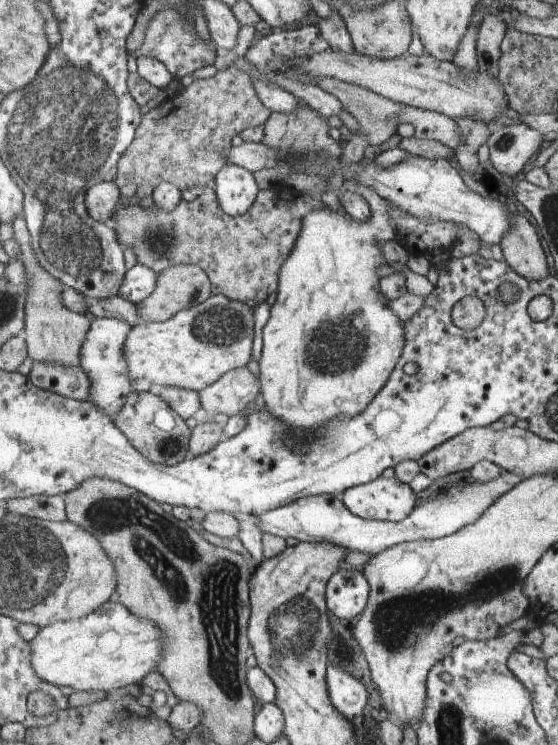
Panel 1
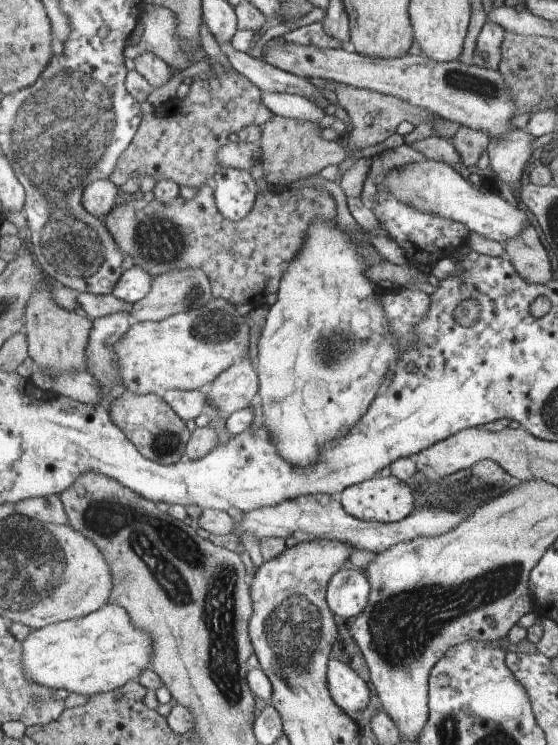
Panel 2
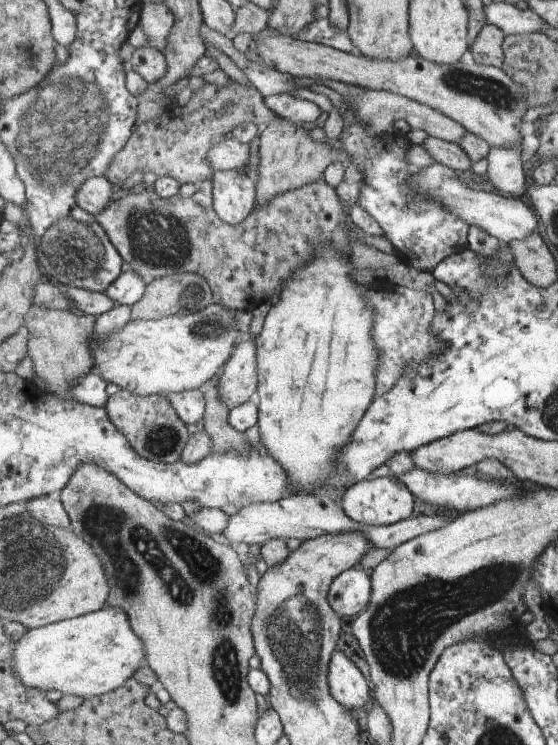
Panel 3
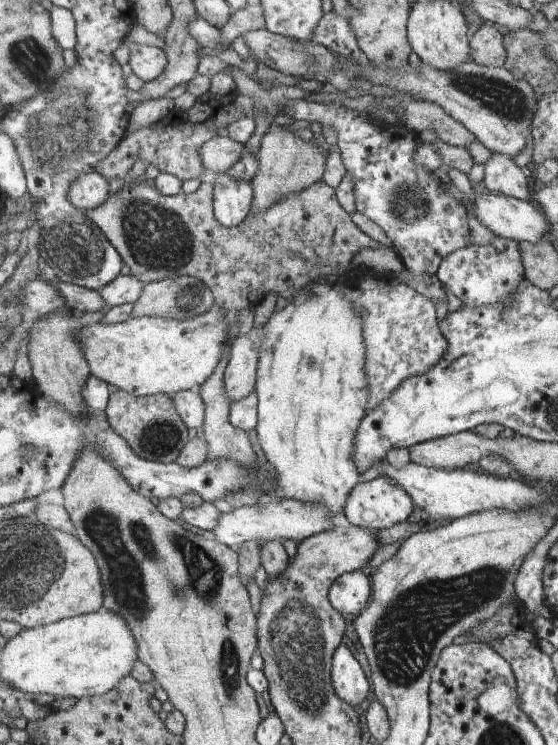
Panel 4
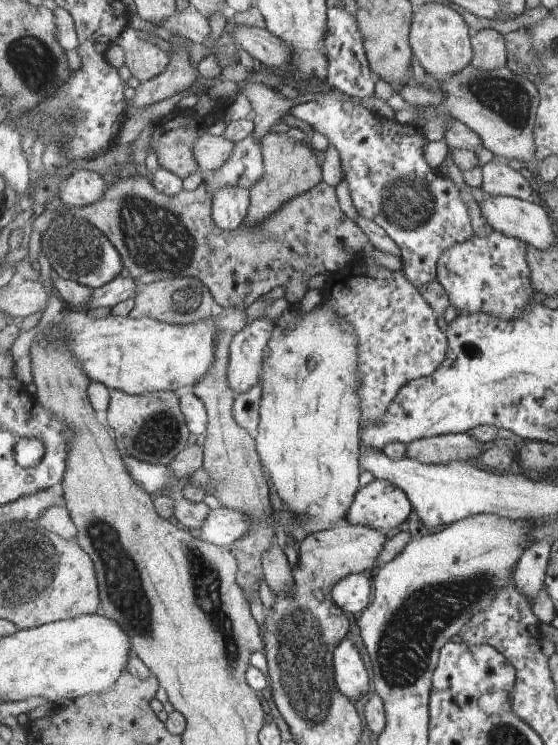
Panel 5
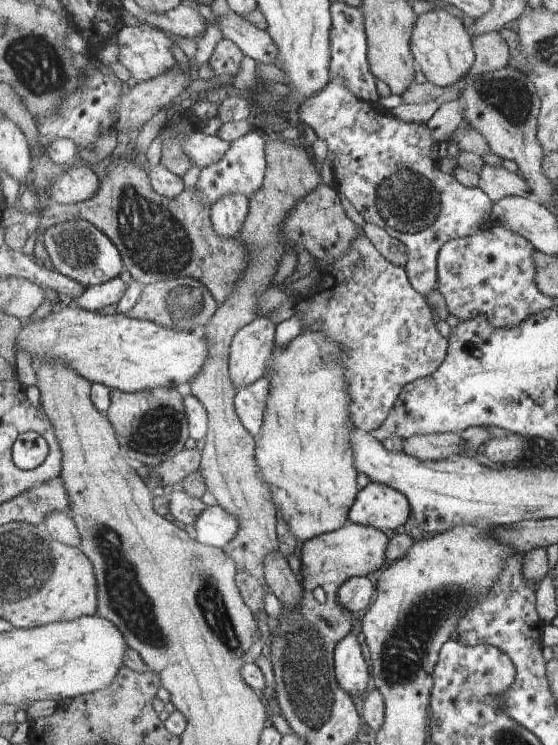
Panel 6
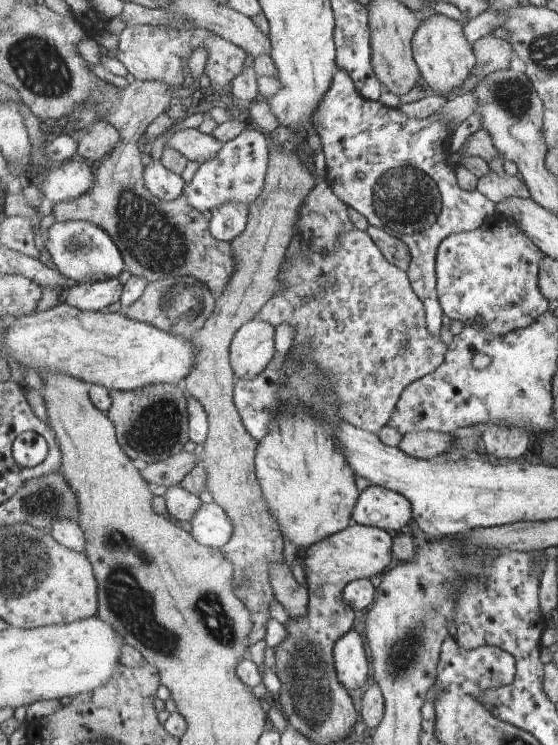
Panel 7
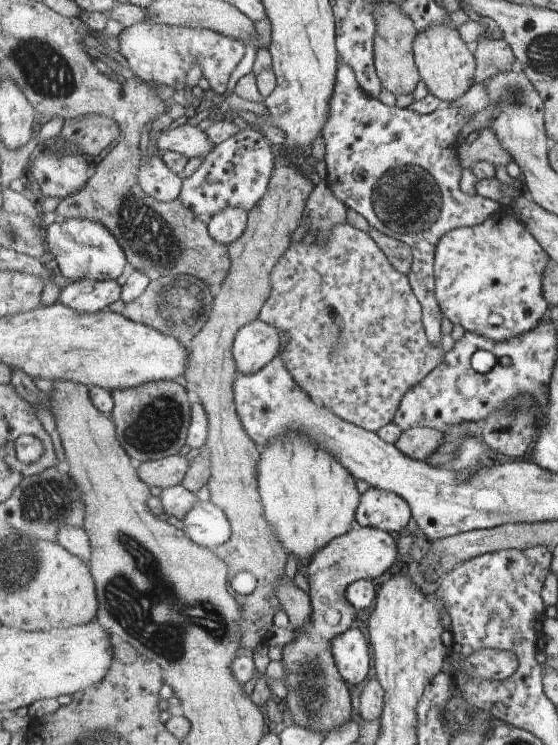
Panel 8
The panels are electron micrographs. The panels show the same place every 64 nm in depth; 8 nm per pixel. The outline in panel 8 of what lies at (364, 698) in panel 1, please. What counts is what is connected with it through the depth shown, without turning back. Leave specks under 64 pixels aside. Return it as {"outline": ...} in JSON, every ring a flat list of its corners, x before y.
{"outline":[[356,626,333,640,333,654,337,668,345,682,361,684,371,672,371,648,367,636]]}

